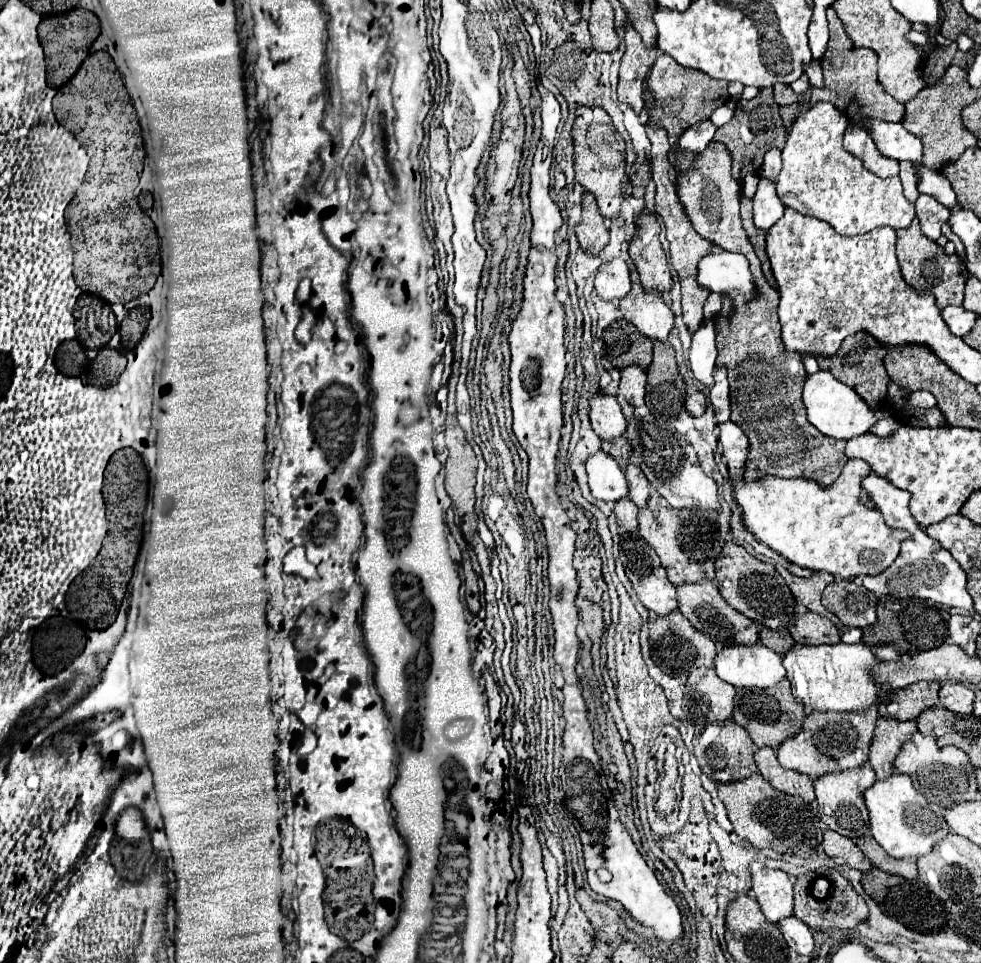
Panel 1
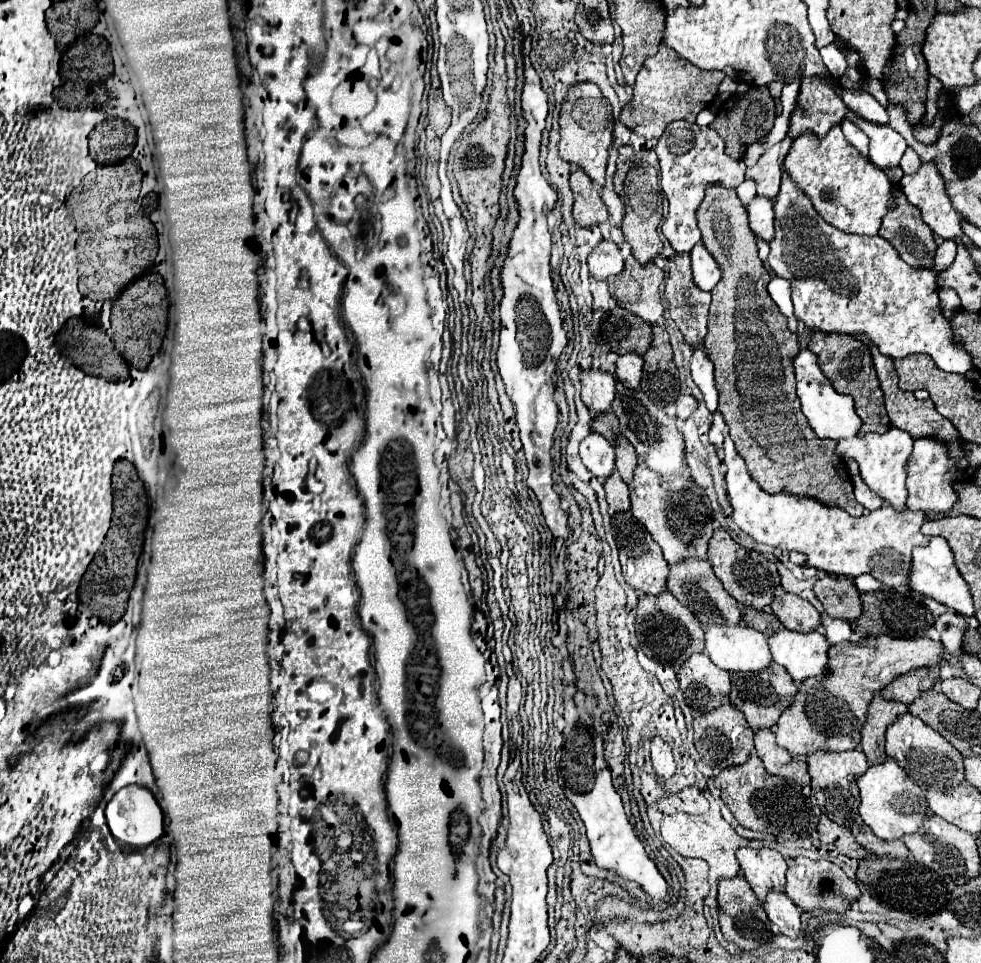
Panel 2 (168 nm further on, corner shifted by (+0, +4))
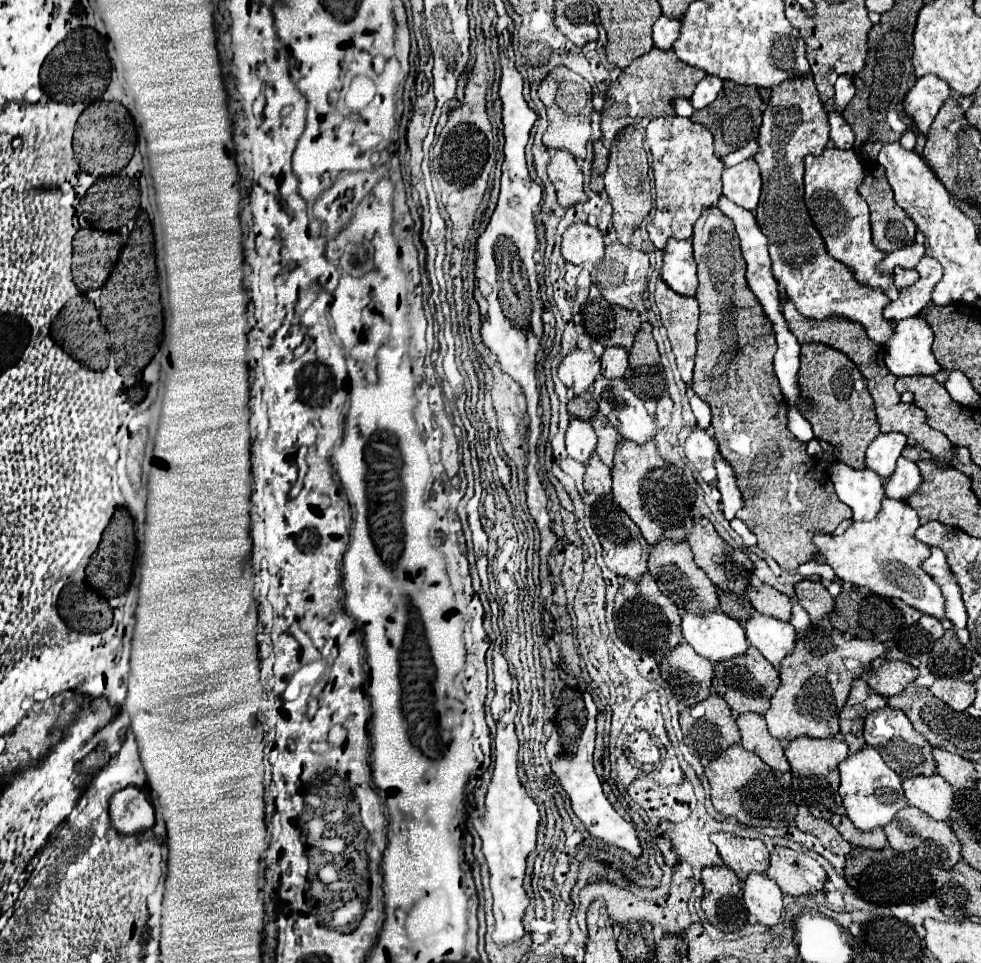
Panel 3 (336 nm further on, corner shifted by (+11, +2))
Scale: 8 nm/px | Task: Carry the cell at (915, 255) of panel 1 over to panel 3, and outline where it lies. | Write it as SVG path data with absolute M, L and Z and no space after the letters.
M876 166L876 168L868 170L866 182L860 186L860 196L870 206L870 212L872 212L872 242L874 242L874 246L878 250L882 250L882 252L888 254L888 252L900 250L904 246L910 246L914 242L916 226L914 226L912 218L896 204L894 192L888 186L888 180L886 180L886 174L884 174L884 168L882 166Z

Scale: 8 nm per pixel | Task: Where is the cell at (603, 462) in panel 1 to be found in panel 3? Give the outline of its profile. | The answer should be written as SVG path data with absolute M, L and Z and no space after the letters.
M570 420L570 426L566 430L566 450L574 460L586 464L596 452L596 444L598 444L598 438L590 422Z

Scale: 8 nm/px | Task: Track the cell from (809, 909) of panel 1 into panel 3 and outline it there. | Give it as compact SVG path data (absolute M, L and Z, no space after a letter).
M776 846L770 856L770 868L766 874L780 886L782 894L788 896L824 892L828 880L824 868L814 858L780 846Z

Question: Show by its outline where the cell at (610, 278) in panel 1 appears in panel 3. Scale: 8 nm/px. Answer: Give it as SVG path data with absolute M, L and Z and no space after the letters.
M572 224L562 238L562 256L574 266L596 266L604 260L604 238L598 228Z

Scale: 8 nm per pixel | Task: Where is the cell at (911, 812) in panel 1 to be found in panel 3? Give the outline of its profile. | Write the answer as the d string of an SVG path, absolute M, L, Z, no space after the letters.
M866 746L858 754L848 756L848 760L840 762L840 796L842 804L846 808L848 818L854 822L860 830L874 830L888 826L896 814L908 806L902 780L900 776L888 768L888 764L882 760L880 752L872 746Z

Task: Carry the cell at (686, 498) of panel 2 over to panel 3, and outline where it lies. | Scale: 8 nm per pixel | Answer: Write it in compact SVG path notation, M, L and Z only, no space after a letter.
M620 440L614 456L612 480L612 494L616 504L642 530L642 536L650 542L650 546L656 546L656 542L660 542L662 538L680 542L686 538L686 534L692 532L696 492L686 482L684 472L678 466L668 464L656 452L652 442L648 442L648 446L636 446L634 442Z

